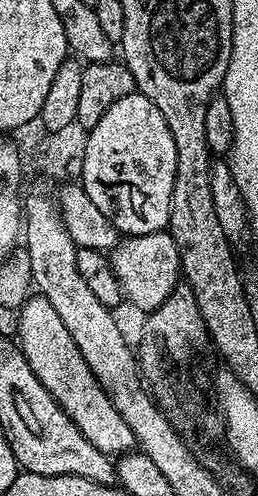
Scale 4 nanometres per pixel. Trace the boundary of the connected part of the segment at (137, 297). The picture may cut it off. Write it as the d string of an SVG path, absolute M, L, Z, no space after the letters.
M164 230L153 234L140 236L127 236L120 239L119 243L109 253L111 269L121 282L126 303L140 308L143 314L157 310L173 294L173 290L181 284L181 261L179 247L171 237L170 231Z

